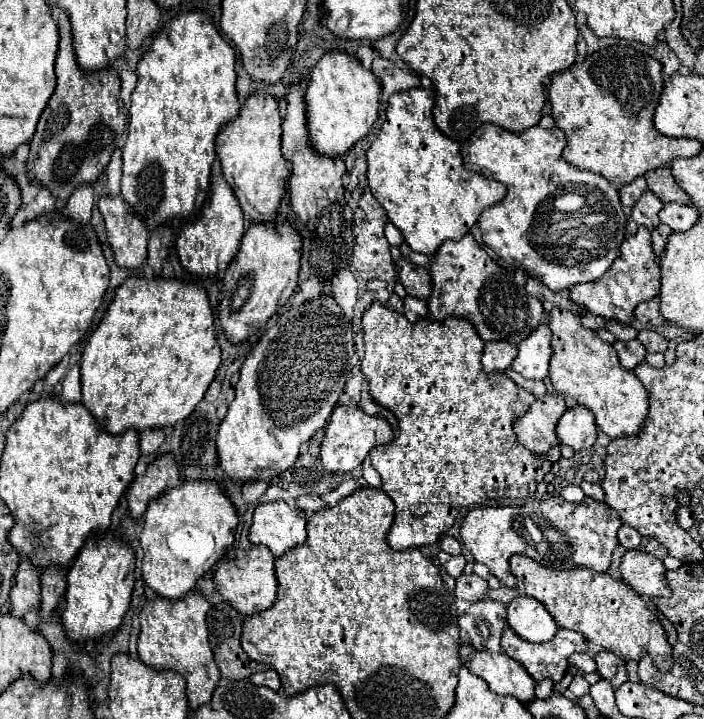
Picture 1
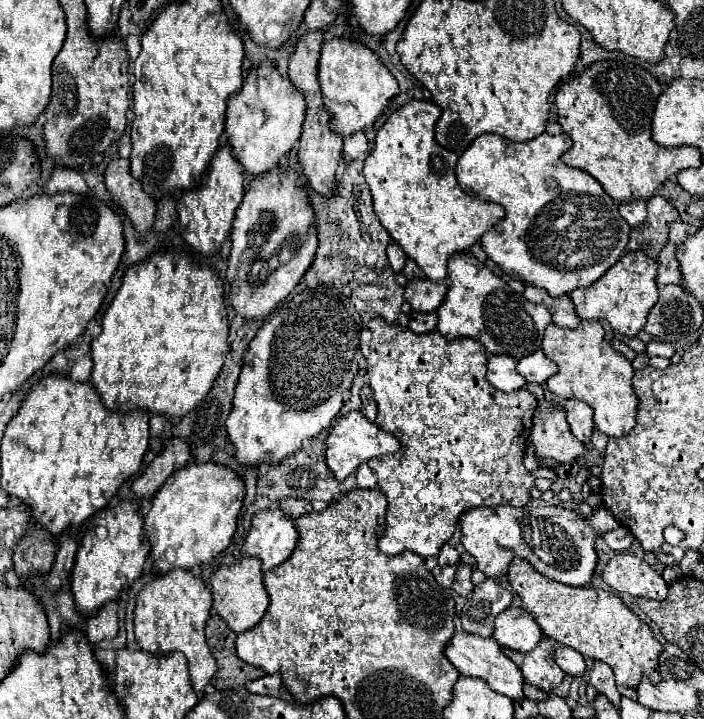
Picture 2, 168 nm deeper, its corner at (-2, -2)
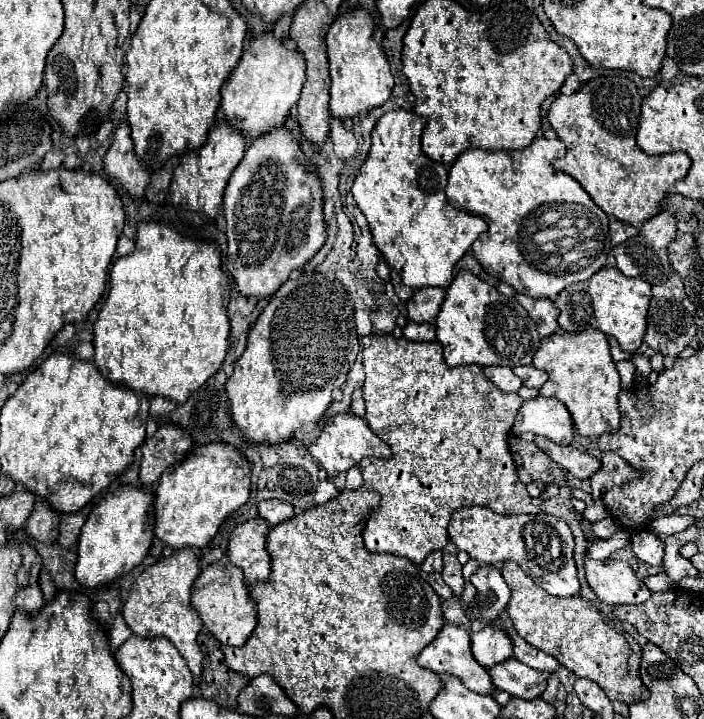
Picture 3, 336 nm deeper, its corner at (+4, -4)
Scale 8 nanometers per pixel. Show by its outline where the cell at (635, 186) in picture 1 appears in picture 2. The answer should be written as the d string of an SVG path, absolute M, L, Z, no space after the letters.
M633 200L633 202L621 202L619 204L621 216L635 228L645 218L645 200Z

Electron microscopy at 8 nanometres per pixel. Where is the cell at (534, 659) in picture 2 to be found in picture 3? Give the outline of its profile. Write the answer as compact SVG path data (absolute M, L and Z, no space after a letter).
M507 658L505 662L489 668L489 676L493 678L495 688L523 700L533 700L543 694L547 686L547 678L551 674L515 662L515 658Z

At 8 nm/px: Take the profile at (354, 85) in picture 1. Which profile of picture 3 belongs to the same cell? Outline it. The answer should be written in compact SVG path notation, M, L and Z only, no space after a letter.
M351 10L339 16L327 32L327 56L329 56L329 74L331 74L331 114L339 120L355 118L365 110L385 104L393 90L393 76L389 62L383 54L383 46L373 40L375 20L363 10Z

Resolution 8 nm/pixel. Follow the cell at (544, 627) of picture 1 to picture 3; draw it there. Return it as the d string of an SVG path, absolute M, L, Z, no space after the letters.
M487 626L485 630L471 634L471 652L477 664L491 668L507 658L511 658L511 642L499 626Z

